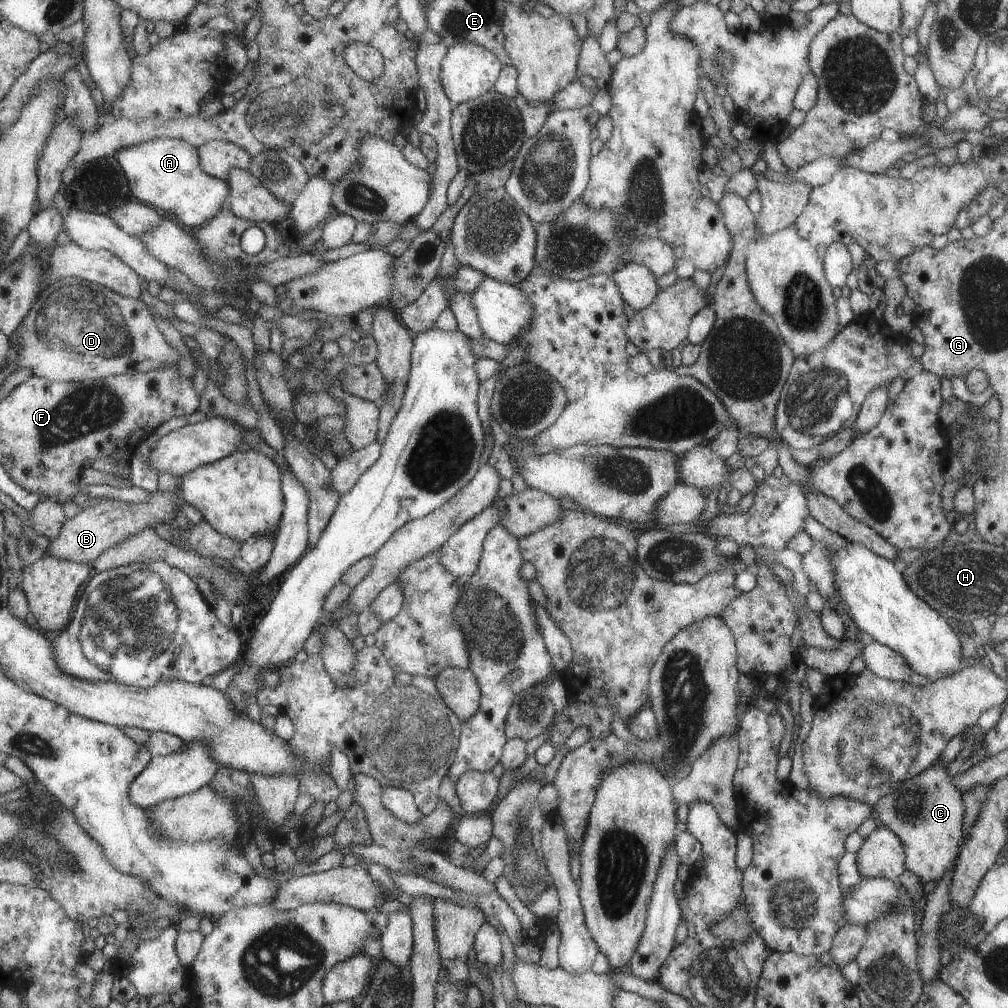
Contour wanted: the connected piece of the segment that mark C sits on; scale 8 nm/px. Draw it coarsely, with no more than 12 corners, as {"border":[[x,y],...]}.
{"border":[[941,766],[874,806],[924,886],[951,871],[963,806]]}

